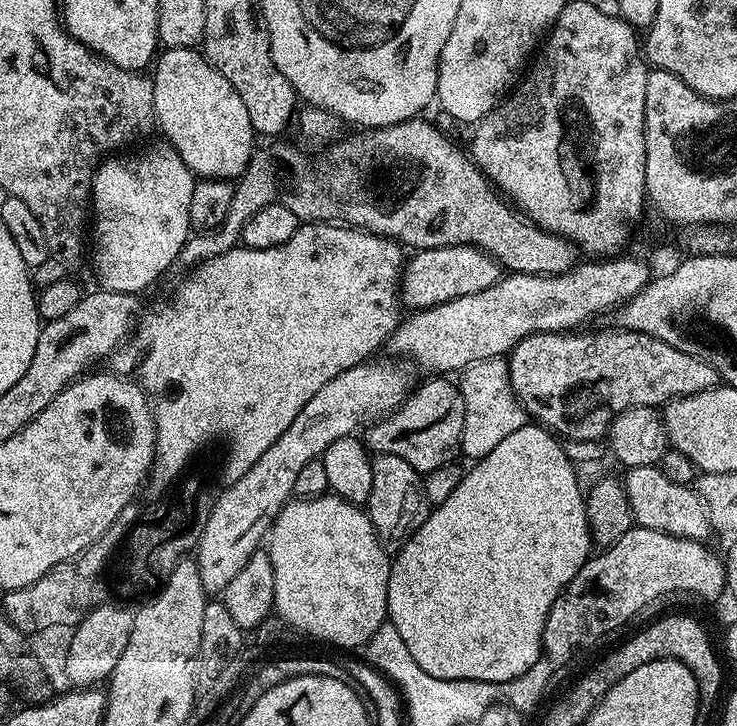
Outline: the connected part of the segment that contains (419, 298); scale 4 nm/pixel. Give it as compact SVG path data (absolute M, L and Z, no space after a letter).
M469 244L426 248L407 257L402 268L402 304L405 309L433 308L466 294L478 294L499 280L502 269L490 253Z

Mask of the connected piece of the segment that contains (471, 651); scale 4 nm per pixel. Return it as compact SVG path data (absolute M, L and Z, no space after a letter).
M529 422L509 434L490 454L475 461L465 471L458 487L446 502L435 505L429 511L426 522L418 526L415 532L399 545L400 553L391 557L392 569L388 583L388 614L387 619L402 634L402 642L410 649L410 655L426 674L434 674L434 678L443 680L481 680L491 684L509 684L517 680L534 662L542 659L544 646L544 627L550 610L558 603L565 586L582 570L584 563L593 555L592 531L586 518L586 492L580 489L580 480L576 477L577 465L564 452L564 444L547 427L536 422Z

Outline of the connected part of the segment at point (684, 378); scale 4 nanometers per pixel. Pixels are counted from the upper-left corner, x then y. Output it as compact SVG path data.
M571 330L566 333L539 332L533 336L526 337L522 342L518 342L518 346L512 349L510 355L507 357L508 373L510 374L512 388L515 390L516 395L520 397L521 401L527 402L526 407L529 413L531 413L541 425L547 426L553 433L559 434L568 440L603 441L605 437L607 437L608 430L612 427L617 414L625 412L627 408L659 409L661 406L667 404L669 400L676 400L679 396L698 394L702 390L710 390L721 383L721 378L714 370L714 366L710 366L702 358L698 358L694 354L686 354L682 350L678 350L674 346L670 346L666 342L654 338L650 334L626 332L623 330L611 330L612 332L584 331L588 330Z

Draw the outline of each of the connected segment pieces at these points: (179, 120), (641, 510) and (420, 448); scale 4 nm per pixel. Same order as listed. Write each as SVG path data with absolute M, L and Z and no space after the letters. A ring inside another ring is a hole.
M164 48L155 57L155 68L156 73L151 73L150 79L156 124L164 131L163 139L178 150L193 176L235 181L252 161L254 151L250 114L246 114L238 90L196 48Z
M638 466L627 469L623 474L624 496L628 500L632 519L639 527L701 542L707 541L708 535L713 535L714 529L708 520L708 510L700 501L700 495L695 487L670 482L670 478L662 474L659 466Z
M428 378L420 389L413 391L408 399L394 412L389 412L379 422L367 429L366 443L369 453L398 454L406 458L410 466L421 474L433 472L443 464L453 463L460 452L462 422L466 406L455 383L448 378Z

